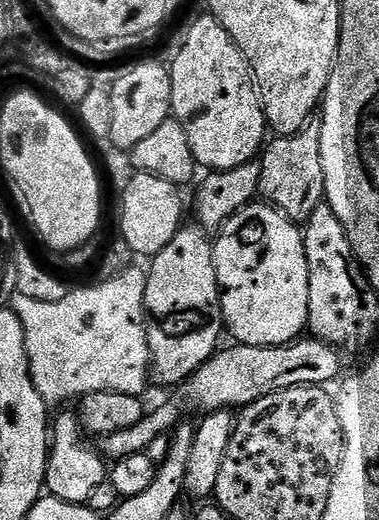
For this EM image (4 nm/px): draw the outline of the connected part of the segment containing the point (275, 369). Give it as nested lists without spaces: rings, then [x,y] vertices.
[[[299,338],[284,346],[235,343],[233,347],[223,347],[210,356],[208,362],[204,362],[192,376],[173,389],[174,397],[171,400],[164,401],[155,412],[147,411],[140,422],[136,422],[136,426],[101,437],[101,455],[110,462],[128,458],[137,452],[145,452],[148,446],[152,446],[152,442],[156,442],[156,438],[173,433],[187,417],[197,417],[208,412],[245,410],[252,402],[268,394],[309,384],[326,386],[329,380],[337,381],[343,375],[339,349],[325,344],[323,340]]]

